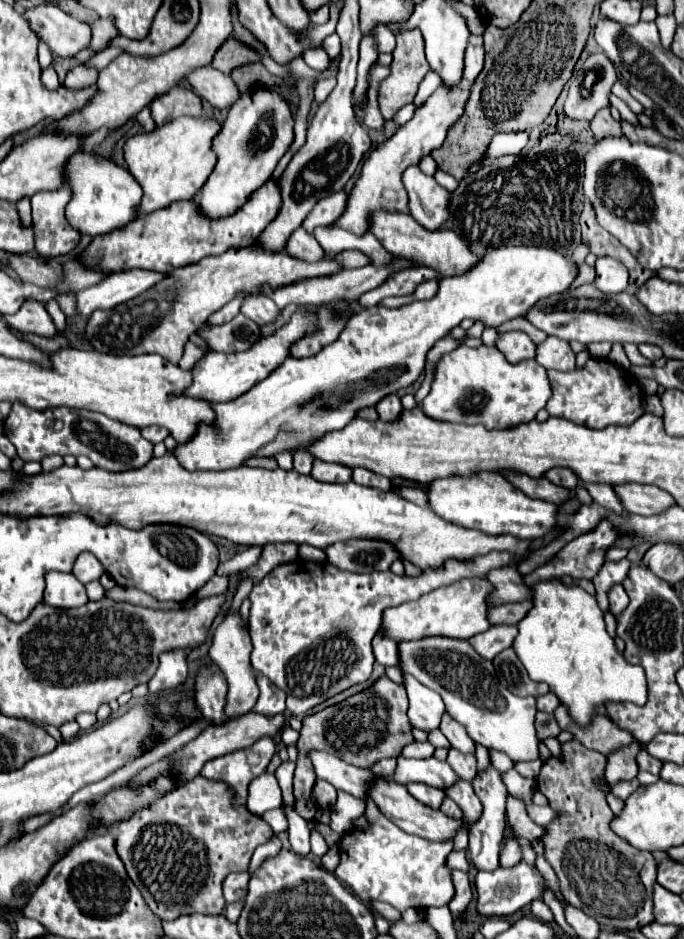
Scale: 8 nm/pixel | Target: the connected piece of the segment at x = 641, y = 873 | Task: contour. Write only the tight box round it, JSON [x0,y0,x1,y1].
[536,740,656,922]

